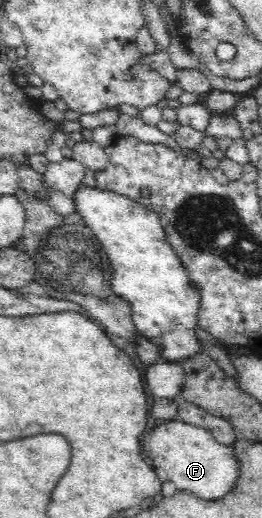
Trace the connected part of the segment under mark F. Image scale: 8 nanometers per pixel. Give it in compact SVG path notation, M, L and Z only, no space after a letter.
M173 419L159 423L149 435L151 441L145 442L147 459L158 471L163 469L163 475L173 481L177 491L192 493L205 501L215 501L235 490L239 479L239 460L235 450L233 446L215 441L209 430Z

